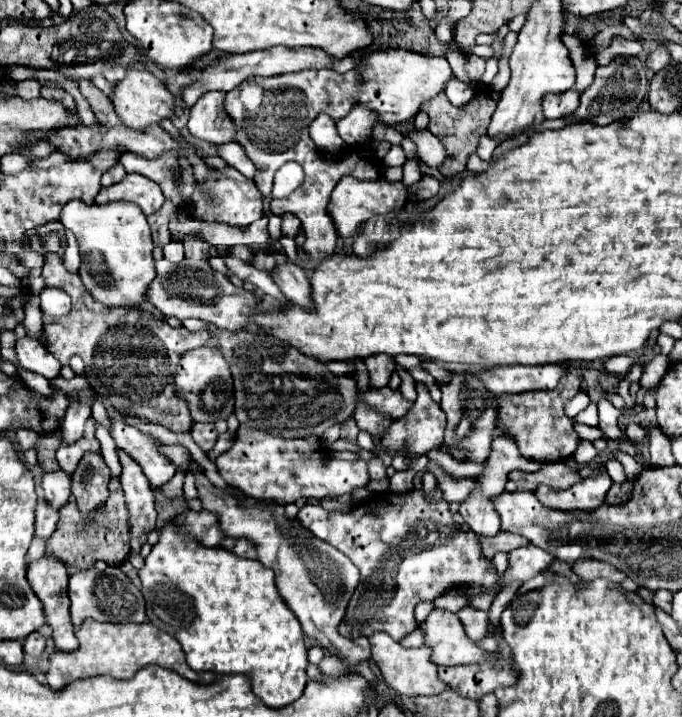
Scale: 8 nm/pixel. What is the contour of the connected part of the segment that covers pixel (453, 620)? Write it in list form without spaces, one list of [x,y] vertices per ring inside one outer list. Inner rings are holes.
[[[432,610],[422,624],[426,646],[432,648],[432,662],[442,666],[480,664],[492,652],[482,650],[464,632],[460,618],[448,610]]]

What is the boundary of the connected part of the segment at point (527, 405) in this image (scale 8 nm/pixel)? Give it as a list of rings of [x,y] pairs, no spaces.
[[[564,372],[554,390],[542,392],[520,392],[520,394],[500,394],[498,396],[498,426],[506,434],[514,436],[522,456],[538,462],[556,462],[570,458],[578,444],[580,436],[574,430],[574,422],[564,414],[564,404],[578,394],[580,380]]]

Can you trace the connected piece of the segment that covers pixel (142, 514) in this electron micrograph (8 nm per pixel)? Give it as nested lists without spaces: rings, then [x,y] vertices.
[[[118,450],[118,458],[122,464],[120,482],[130,512],[130,536],[132,536],[130,546],[132,546],[132,554],[138,554],[142,548],[138,536],[154,530],[156,526],[154,494],[150,490],[150,482],[146,480],[146,476],[142,476],[142,468],[138,468],[134,460],[130,460],[130,454]]]

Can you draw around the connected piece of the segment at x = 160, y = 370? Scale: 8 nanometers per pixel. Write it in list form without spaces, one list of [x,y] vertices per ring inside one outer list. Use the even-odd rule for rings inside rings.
[[[56,252],[44,254],[44,268],[42,268],[44,284],[52,288],[62,288],[72,298],[70,314],[62,316],[60,320],[48,322],[44,320],[44,336],[46,346],[62,364],[68,364],[68,358],[78,354],[86,364],[86,378],[90,386],[110,404],[118,414],[134,416],[146,420],[150,424],[160,424],[172,432],[188,432],[192,428],[190,408],[188,404],[176,394],[174,388],[174,370],[186,350],[204,346],[210,334],[190,332],[184,326],[172,328],[164,320],[156,320],[150,312],[144,310],[128,310],[128,308],[106,308],[104,304],[90,298],[84,292],[84,286],[78,274],[70,274],[62,258]],[[114,354],[136,354],[140,360],[130,366],[138,370],[128,372],[112,372],[112,358]]]

